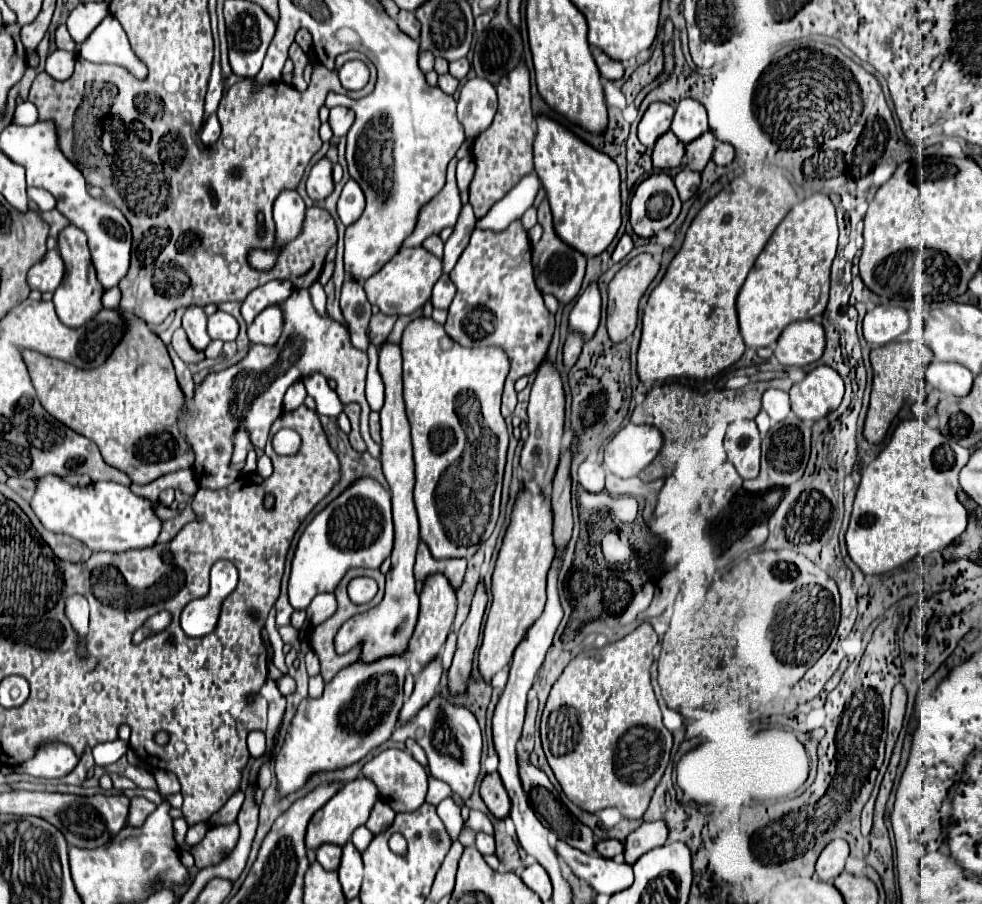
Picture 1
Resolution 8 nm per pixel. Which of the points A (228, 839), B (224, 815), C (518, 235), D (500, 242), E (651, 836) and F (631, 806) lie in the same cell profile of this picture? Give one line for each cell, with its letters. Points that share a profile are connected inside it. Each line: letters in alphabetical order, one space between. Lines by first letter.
A
B
C D
E
F

